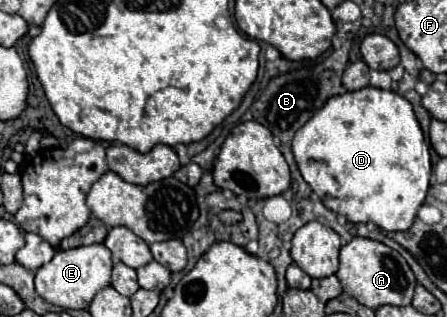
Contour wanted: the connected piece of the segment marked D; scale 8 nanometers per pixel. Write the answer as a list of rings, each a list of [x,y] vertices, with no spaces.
[[[363,87],[353,93],[331,97],[293,137],[293,155],[303,179],[317,189],[323,205],[351,223],[375,223],[383,231],[407,231],[425,201],[431,177],[429,145],[425,143],[413,107],[395,91]]]

